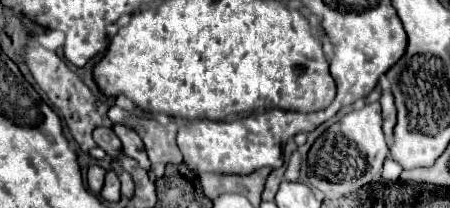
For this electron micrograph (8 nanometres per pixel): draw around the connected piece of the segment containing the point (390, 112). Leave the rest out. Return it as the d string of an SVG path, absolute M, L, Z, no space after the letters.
M390 90L382 92L380 104L382 104L382 130L386 134L386 142L392 144L392 132L396 126L396 106L394 106L394 98Z

